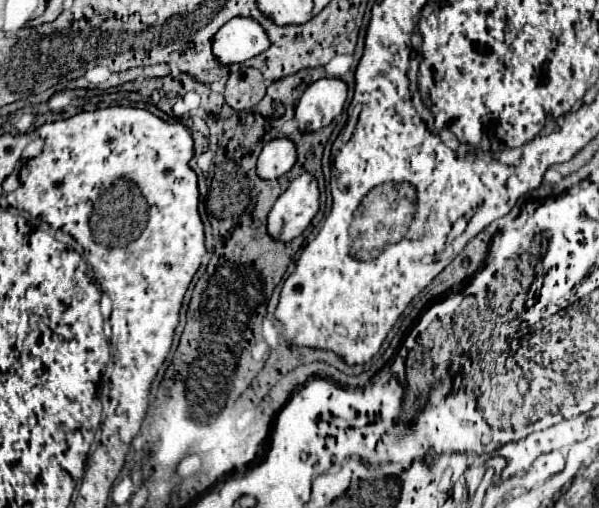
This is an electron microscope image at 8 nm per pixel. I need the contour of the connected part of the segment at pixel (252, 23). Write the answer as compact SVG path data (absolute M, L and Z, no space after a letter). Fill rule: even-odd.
M252 17L230 19L214 37L214 55L222 65L244 63L266 51L270 39L266 29Z

